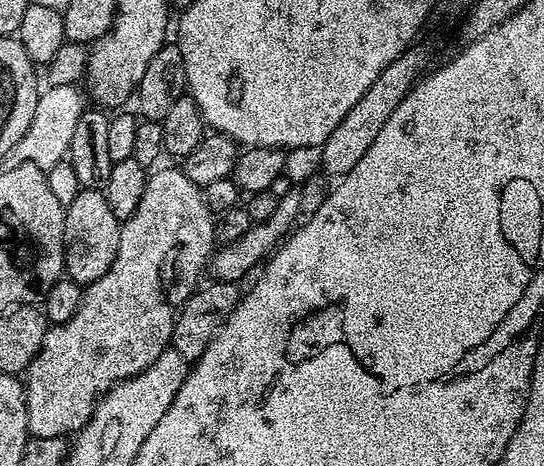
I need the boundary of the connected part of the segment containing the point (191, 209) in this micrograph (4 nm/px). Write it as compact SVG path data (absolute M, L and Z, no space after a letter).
M159 167L159 172L151 171L146 178L144 186L144 198L140 198L140 206L136 206L136 214L132 214L128 219L121 221L120 224L120 246L116 250L116 258L112 258L112 266L108 266L108 274L96 278L96 282L85 285L82 288L82 297L80 298L79 309L76 310L72 318L63 324L56 324L47 327L46 337L36 354L36 358L28 365L24 373L24 387L26 390L26 413L28 414L28 426L30 427L30 436L39 436L40 438L56 438L57 436L73 437L82 431L82 428L94 413L94 407L98 405L99 399L106 395L110 389L114 388L120 382L131 380L136 374L148 370L160 354L170 347L172 338L172 326L175 318L178 317L178 311L184 306L187 298L199 287L203 279L202 271L207 271L208 265L212 260L212 253L216 248L214 239L215 213L211 212L206 204L206 198L203 189L192 178L188 178L182 172L181 167L174 168Z

